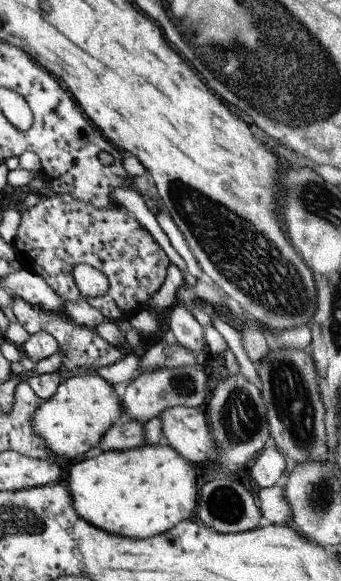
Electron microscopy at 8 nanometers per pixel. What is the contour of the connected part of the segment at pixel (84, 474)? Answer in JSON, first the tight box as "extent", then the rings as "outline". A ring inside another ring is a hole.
{"extent":[67,444,196,538],"outline":[[[144,444],[127,450],[100,452],[69,467],[67,490],[84,521],[125,538],[149,538],[179,521],[194,518],[196,473],[172,446]]]}

